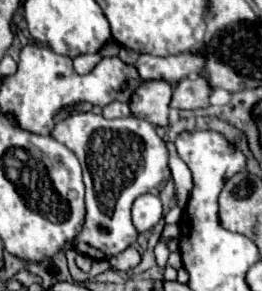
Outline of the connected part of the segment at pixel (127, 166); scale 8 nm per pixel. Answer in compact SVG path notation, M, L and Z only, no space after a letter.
M72 109L56 123L52 137L72 149L84 171L86 185L86 223L74 237L78 253L90 259L110 259L136 243L138 231L130 219L130 207L144 193L158 195L170 177L168 149L156 135L152 123L134 115L122 119L104 119L92 111L78 113Z

